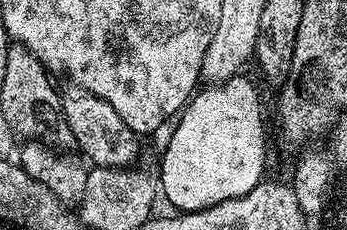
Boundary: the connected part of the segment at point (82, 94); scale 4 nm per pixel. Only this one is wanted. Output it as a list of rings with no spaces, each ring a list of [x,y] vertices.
[[[69,87],[61,93],[61,106],[67,127],[71,127],[71,135],[75,135],[75,146],[86,162],[102,169],[128,169],[136,162],[133,160],[141,153],[141,145],[137,142],[139,134],[123,123],[111,103],[85,89]]]

